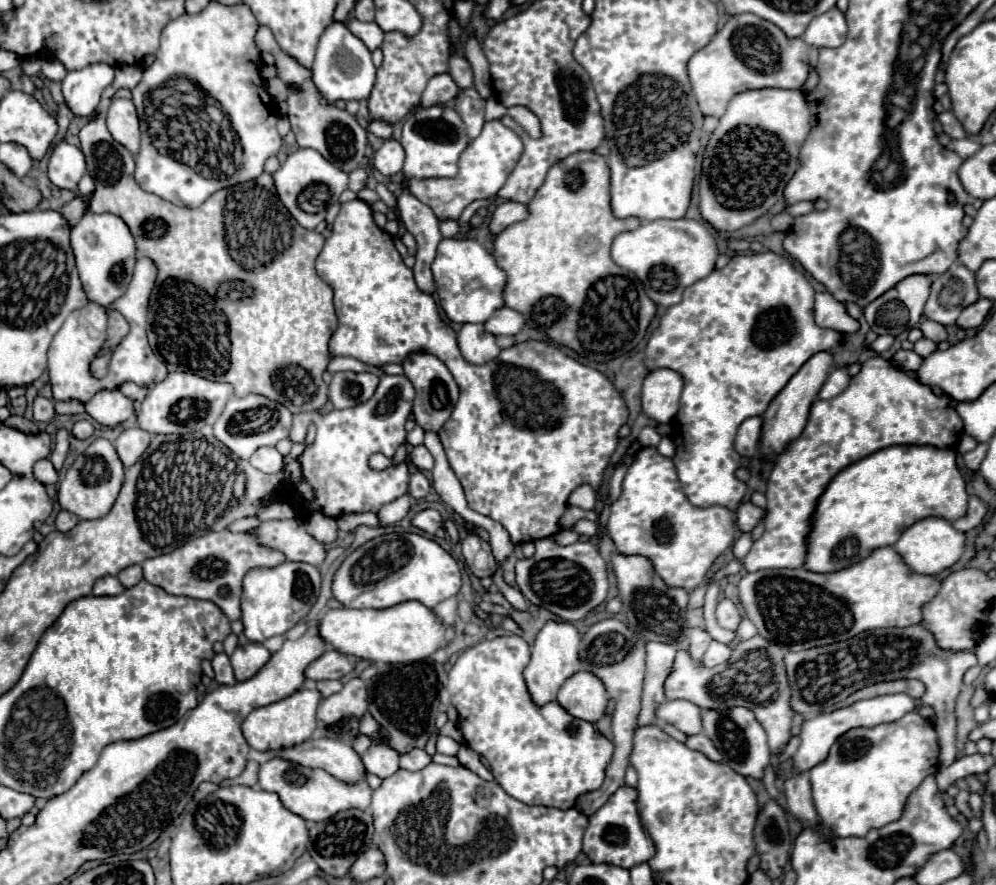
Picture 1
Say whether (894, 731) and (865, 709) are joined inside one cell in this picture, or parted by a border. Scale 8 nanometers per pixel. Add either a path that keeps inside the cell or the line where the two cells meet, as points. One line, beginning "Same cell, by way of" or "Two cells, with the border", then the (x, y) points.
Two cells, with the border (830, 751), (833, 744), (843, 734), (849, 732), (850, 729), (874, 728), (879, 724), (900, 720), (905, 714), (917, 710)

